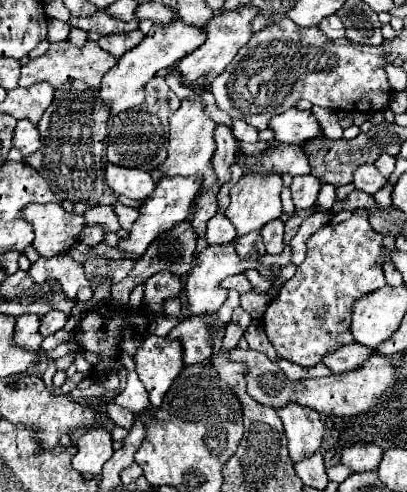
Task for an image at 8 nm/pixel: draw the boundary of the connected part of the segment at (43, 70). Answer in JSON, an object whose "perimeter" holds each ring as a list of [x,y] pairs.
{"perimeter":[[[59,41],[59,43],[53,43],[47,53],[39,59],[33,59],[29,61],[27,65],[23,65],[21,69],[21,79],[19,79],[19,87],[29,87],[33,83],[39,83],[39,81],[47,81],[49,85],[53,85],[55,89],[59,85],[65,85],[65,83],[73,83],[75,79],[79,81],[85,81],[87,87],[98,89],[100,87],[101,80],[105,73],[107,73],[117,62],[117,59],[111,57],[109,53],[105,53],[96,42],[87,42],[81,49],[69,43],[69,41]]]}

